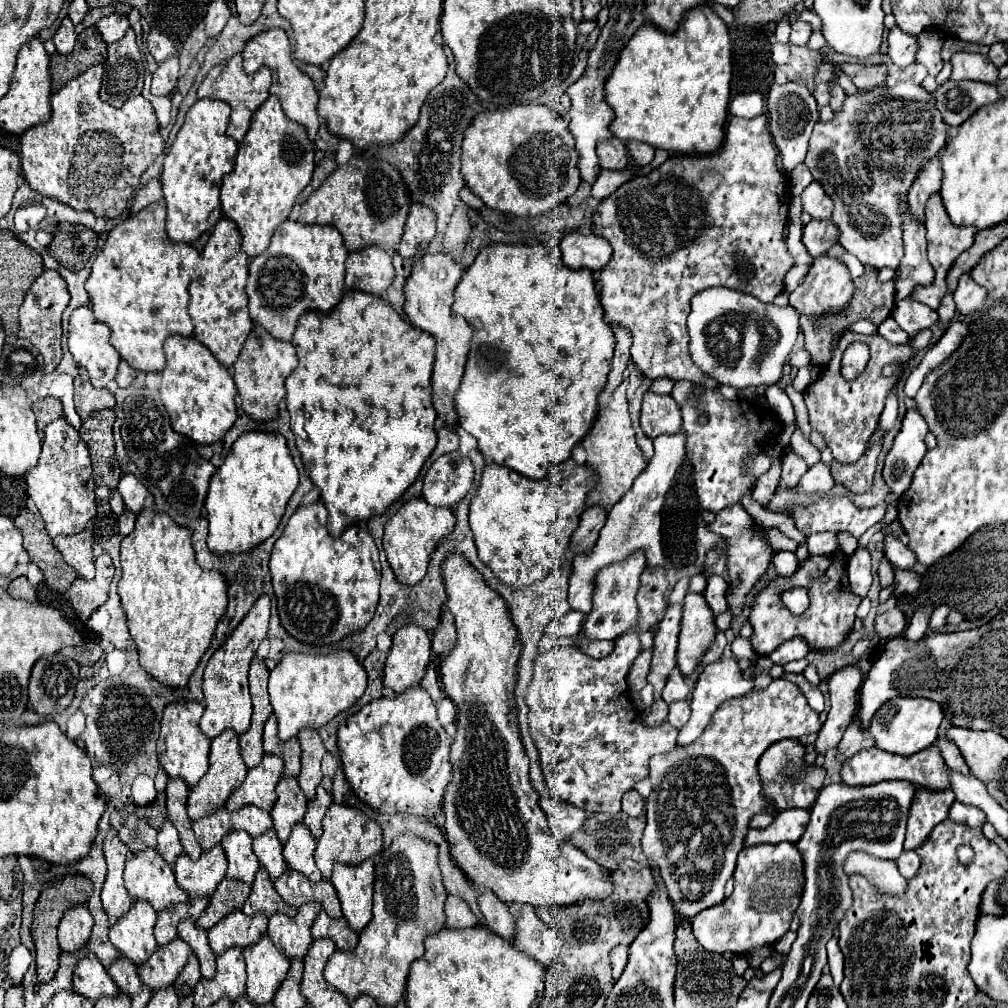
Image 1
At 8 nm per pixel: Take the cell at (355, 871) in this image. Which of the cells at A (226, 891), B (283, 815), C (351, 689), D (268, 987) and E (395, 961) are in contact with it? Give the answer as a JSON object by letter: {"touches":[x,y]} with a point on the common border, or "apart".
{"A":"apart","B":"apart","C":"apart","D":"apart","E":{"touches":[372,898]}}

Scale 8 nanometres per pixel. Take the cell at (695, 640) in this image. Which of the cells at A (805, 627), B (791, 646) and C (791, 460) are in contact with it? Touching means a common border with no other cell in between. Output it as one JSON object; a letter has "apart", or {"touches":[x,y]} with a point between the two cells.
{"A":"apart","B":"apart","C":"apart"}

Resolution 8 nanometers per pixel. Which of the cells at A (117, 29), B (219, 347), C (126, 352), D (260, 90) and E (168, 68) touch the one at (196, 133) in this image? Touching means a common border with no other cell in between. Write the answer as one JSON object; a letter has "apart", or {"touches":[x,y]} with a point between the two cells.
{"A":"apart","B":{"touches":[215,224]},"C":{"touches":[166,230]},"D":{"touches":[229,115]},"E":"apart"}

